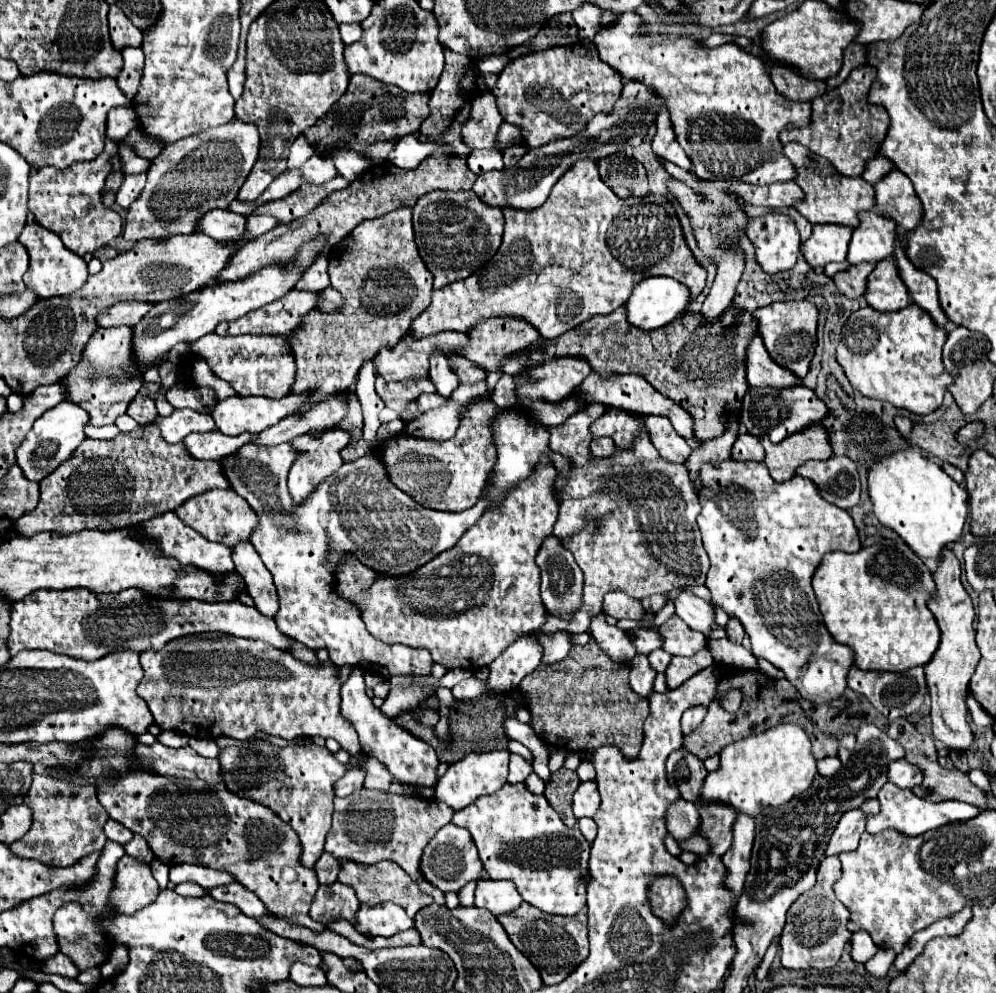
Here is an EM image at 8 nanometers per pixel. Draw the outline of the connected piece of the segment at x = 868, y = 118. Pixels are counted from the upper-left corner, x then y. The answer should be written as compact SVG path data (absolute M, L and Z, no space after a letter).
M869 64L851 70L847 80L839 88L827 90L821 98L815 98L815 104L811 102L813 114L809 126L785 130L779 134L779 140L783 140L785 144L787 142L803 144L813 154L827 158L835 166L835 170L839 170L839 174L861 176L867 160L879 154L879 148L889 128L889 116L885 108L871 106L867 102L867 92L873 80L875 80L875 68L871 68Z

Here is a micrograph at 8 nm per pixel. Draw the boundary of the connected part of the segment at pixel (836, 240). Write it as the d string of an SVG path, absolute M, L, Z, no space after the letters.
M817 224L811 236L801 242L801 254L811 268L825 266L829 262L843 262L853 230L839 224Z

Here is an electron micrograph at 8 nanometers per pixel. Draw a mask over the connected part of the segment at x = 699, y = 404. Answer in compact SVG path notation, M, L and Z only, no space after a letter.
M625 306L617 308L615 312L607 316L593 316L591 320L583 322L581 326L565 332L563 336L555 340L547 340L541 346L533 344L529 348L529 360L523 364L523 368L533 366L535 362L547 362L547 358L559 358L559 356L573 356L573 358L587 358L591 362L591 368L599 374L639 374L643 376L655 390L659 390L663 396L677 402L687 414L691 414L695 422L695 436L699 440L717 438L725 432L725 418L723 408L729 408L733 414L741 412L741 400L747 392L747 380L745 380L745 348L749 340L757 334L757 320L745 310L739 310L735 306L729 306L723 318L715 324L705 324L699 314L695 318L687 312L677 322L671 322L665 328L659 330L639 330L627 322Z

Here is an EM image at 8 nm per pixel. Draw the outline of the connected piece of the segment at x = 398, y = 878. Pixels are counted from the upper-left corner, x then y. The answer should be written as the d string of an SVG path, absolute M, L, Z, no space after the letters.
M383 860L383 862L371 864L371 866L357 864L357 862L343 862L337 880L351 886L361 904L377 906L377 904L383 904L383 902L393 902L393 904L399 904L407 912L409 918L413 918L423 906L429 906L433 902L433 898L429 894L423 894L419 890L417 882L399 864L395 864L391 860Z

